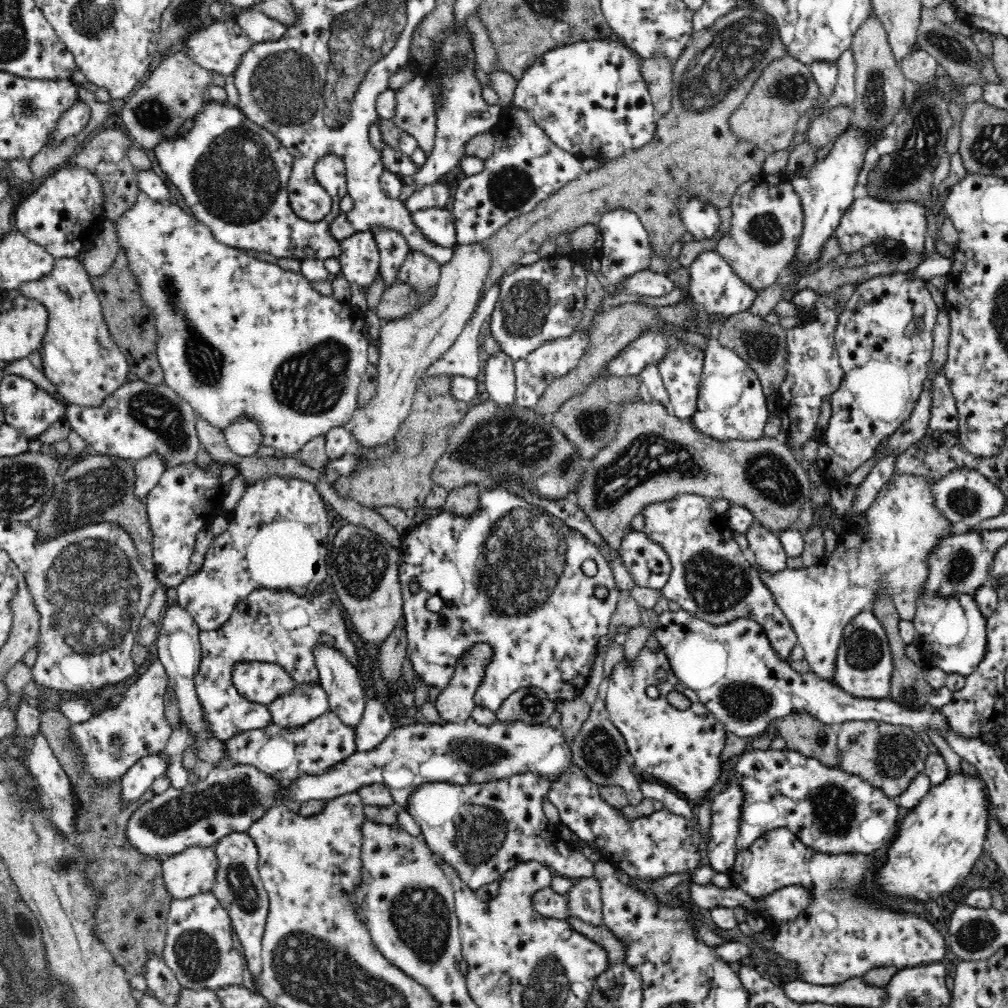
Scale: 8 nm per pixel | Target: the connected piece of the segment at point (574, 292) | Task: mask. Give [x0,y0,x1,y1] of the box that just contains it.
[489,250,589,359]

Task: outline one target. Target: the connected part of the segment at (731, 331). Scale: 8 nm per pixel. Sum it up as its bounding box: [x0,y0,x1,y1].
[715,311,786,395]

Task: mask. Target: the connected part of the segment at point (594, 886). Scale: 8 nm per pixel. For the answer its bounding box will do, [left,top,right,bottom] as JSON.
[569,876,602,926]

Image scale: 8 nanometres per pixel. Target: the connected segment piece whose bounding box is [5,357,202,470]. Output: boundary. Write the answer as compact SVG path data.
M29 357L5 365L5 373L28 378L56 400L62 407L63 417L100 455L110 455L135 462L156 455L164 463L164 470L189 465L197 461L202 451L201 440L195 427L196 412L190 403L164 382L152 384L138 379L126 381L99 407L86 408L61 396L54 383L34 367Z

